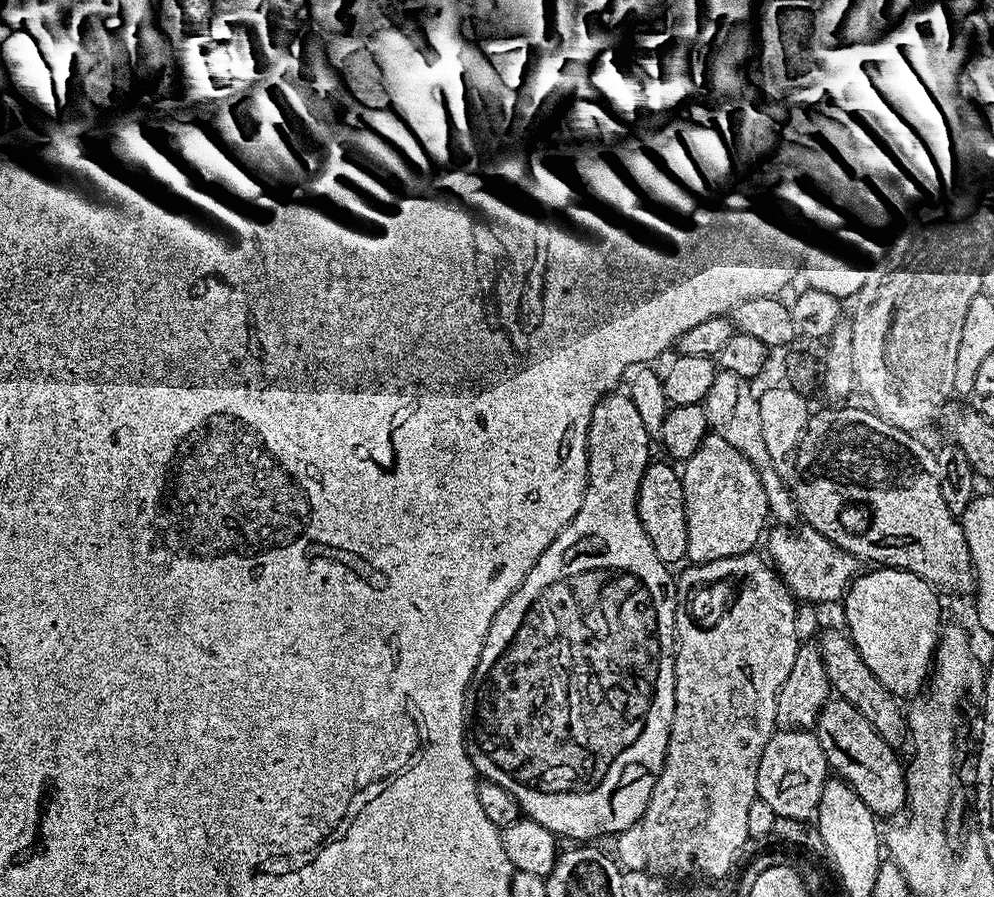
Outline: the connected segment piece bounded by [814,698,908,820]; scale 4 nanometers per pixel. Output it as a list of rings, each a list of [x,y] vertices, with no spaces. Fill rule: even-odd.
[[[829,699],[820,711],[814,731],[828,759],[829,769],[853,788],[873,816],[883,820],[907,809],[908,778],[905,765],[896,757],[899,756],[897,749],[887,744],[882,734],[878,734],[850,702]]]

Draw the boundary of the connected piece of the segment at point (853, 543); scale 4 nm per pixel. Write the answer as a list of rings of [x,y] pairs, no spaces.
[[[832,406],[836,408],[824,408],[821,412],[813,411],[808,418],[808,429],[804,432],[800,440],[800,447],[794,453],[794,468],[798,473],[800,471],[800,481],[794,484],[794,495],[799,515],[807,527],[812,528],[818,534],[830,538],[842,550],[850,554],[859,556],[861,561],[871,563],[876,566],[886,568],[901,568],[903,572],[914,574],[922,578],[927,584],[939,590],[941,593],[950,592],[949,594],[968,594],[977,587],[977,577],[975,566],[972,564],[970,547],[967,545],[966,534],[963,532],[961,521],[946,506],[946,501],[942,498],[940,489],[940,479],[936,469],[936,453],[930,447],[920,441],[919,435],[902,430],[894,426],[890,421],[882,419],[874,411],[864,408],[844,408],[848,406]]]

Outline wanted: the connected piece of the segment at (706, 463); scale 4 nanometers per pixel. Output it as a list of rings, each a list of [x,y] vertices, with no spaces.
[[[705,435],[702,446],[694,450],[690,459],[683,461],[680,481],[686,506],[686,557],[692,564],[709,564],[715,560],[729,560],[731,556],[743,556],[751,553],[759,540],[761,543],[766,532],[764,523],[770,520],[762,478],[756,467],[738,450],[734,450],[726,438]]]

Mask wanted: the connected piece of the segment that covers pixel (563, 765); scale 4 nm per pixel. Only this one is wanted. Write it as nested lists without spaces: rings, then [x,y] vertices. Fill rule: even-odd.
[[[617,390],[609,392],[594,406],[594,414],[588,427],[588,485],[578,514],[546,546],[546,550],[534,562],[526,574],[522,586],[510,594],[510,598],[494,614],[478,666],[468,683],[466,712],[470,717],[470,735],[466,740],[468,756],[484,780],[502,786],[518,802],[521,813],[527,819],[540,823],[557,837],[573,836],[576,842],[588,842],[591,836],[604,836],[607,832],[619,834],[643,817],[650,802],[650,794],[656,779],[664,769],[664,755],[668,749],[668,735],[674,718],[674,666],[676,665],[676,592],[678,580],[671,576],[669,565],[654,554],[654,546],[646,534],[636,509],[640,483],[650,463],[648,457],[650,437],[642,426],[641,415],[628,394]]]

